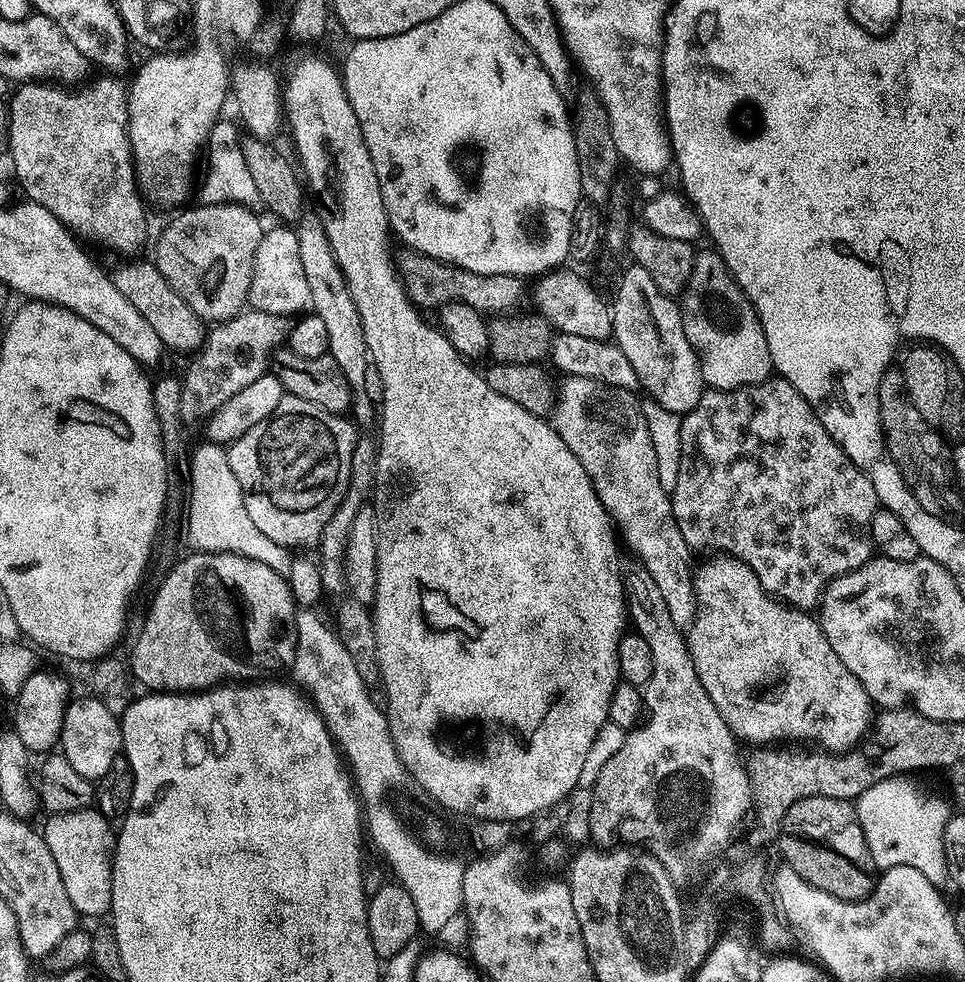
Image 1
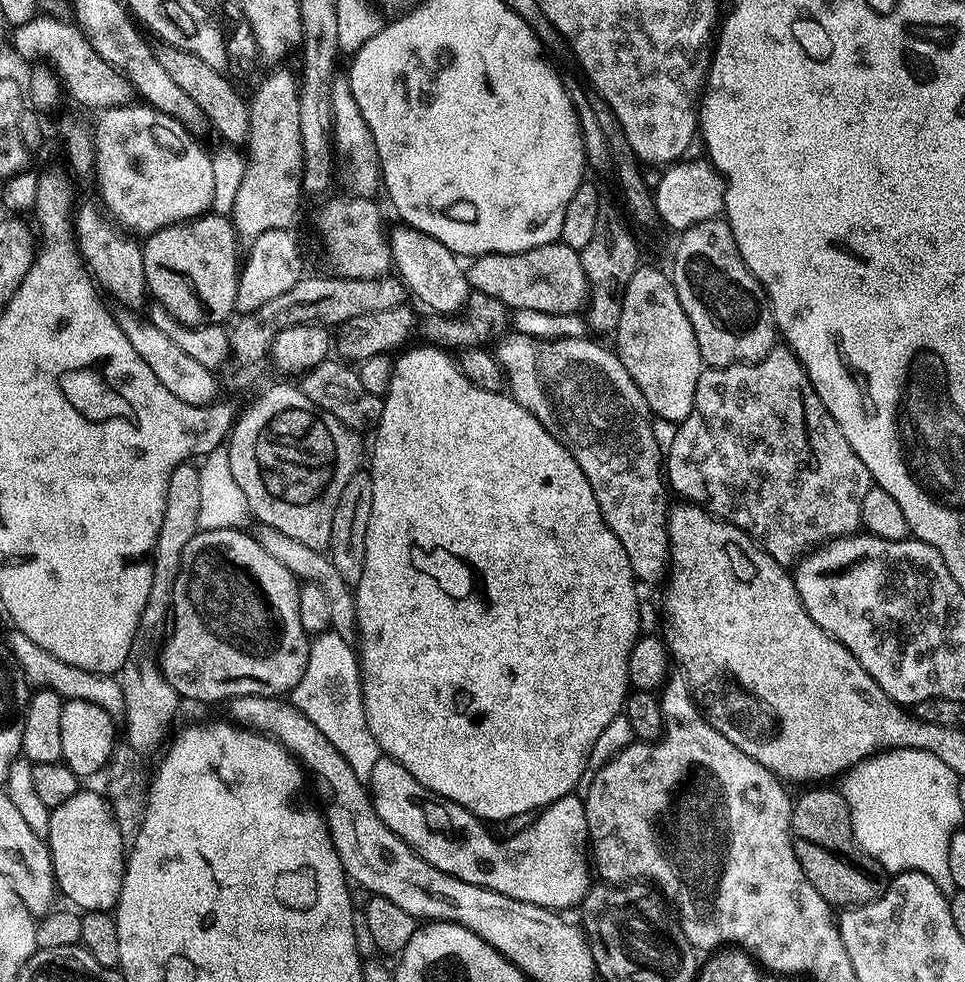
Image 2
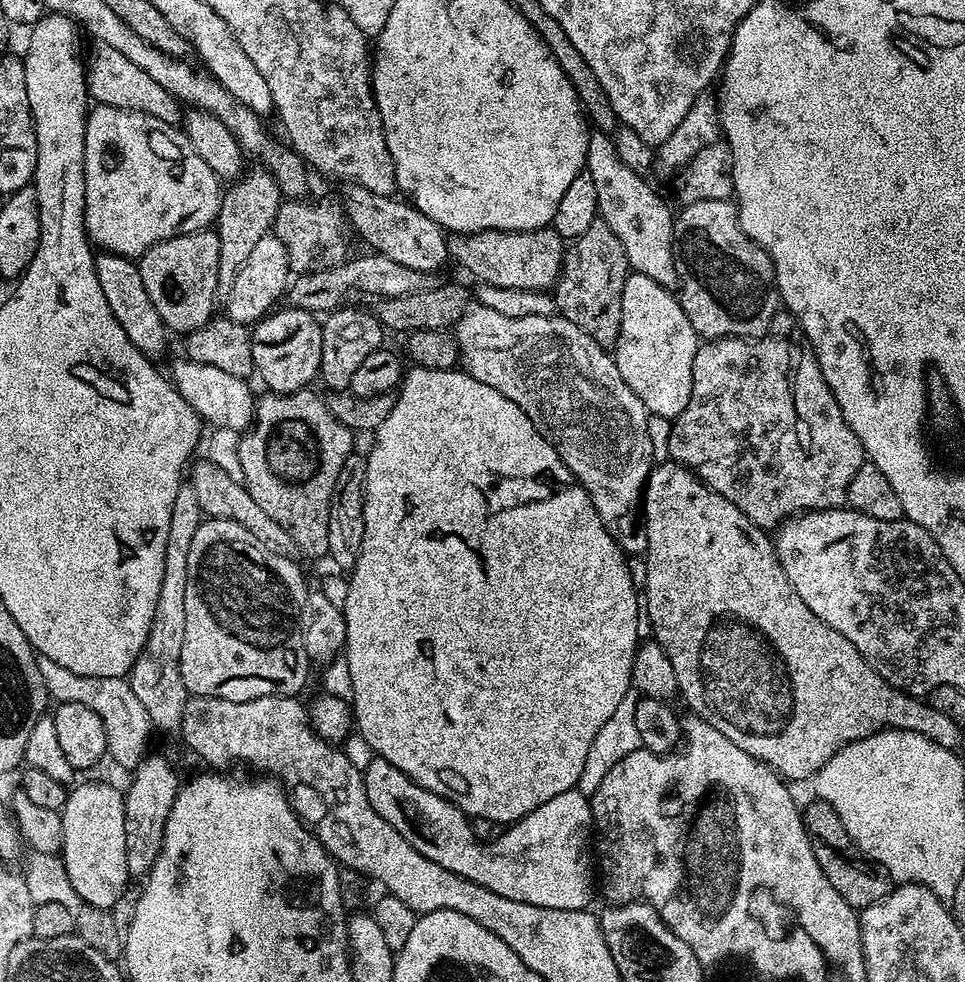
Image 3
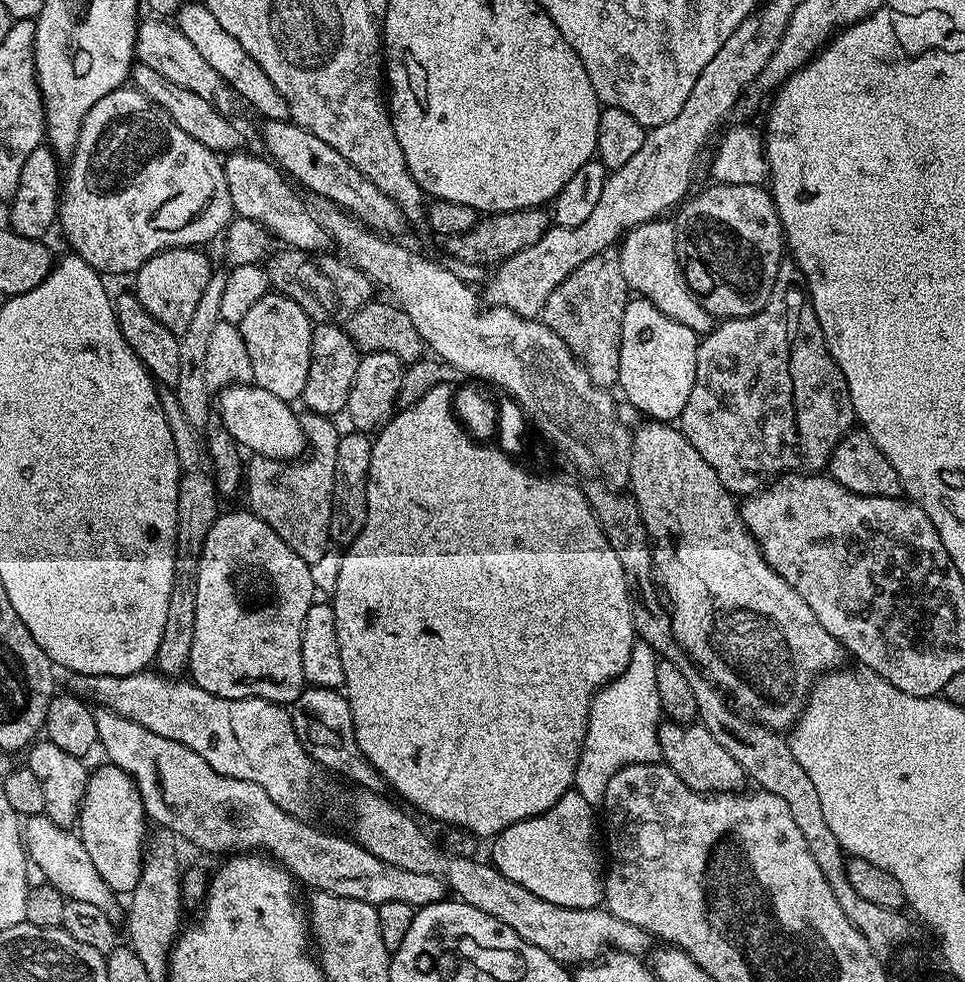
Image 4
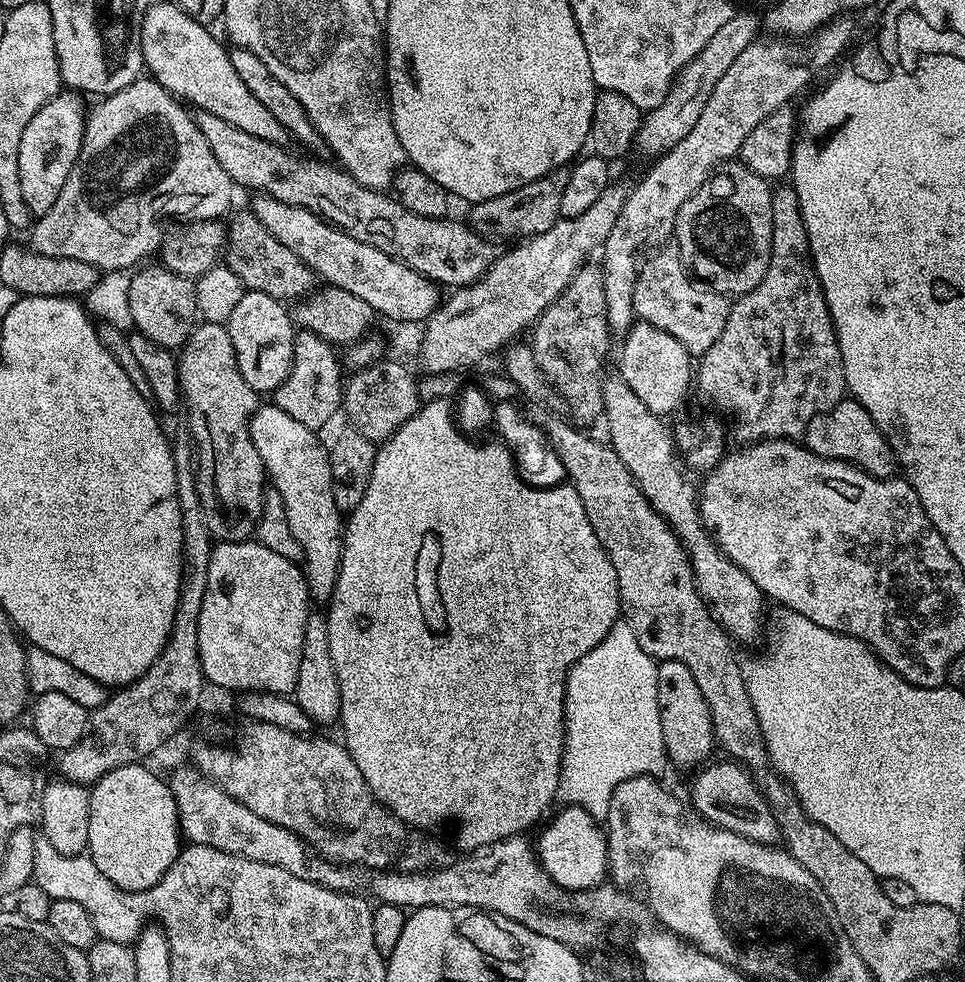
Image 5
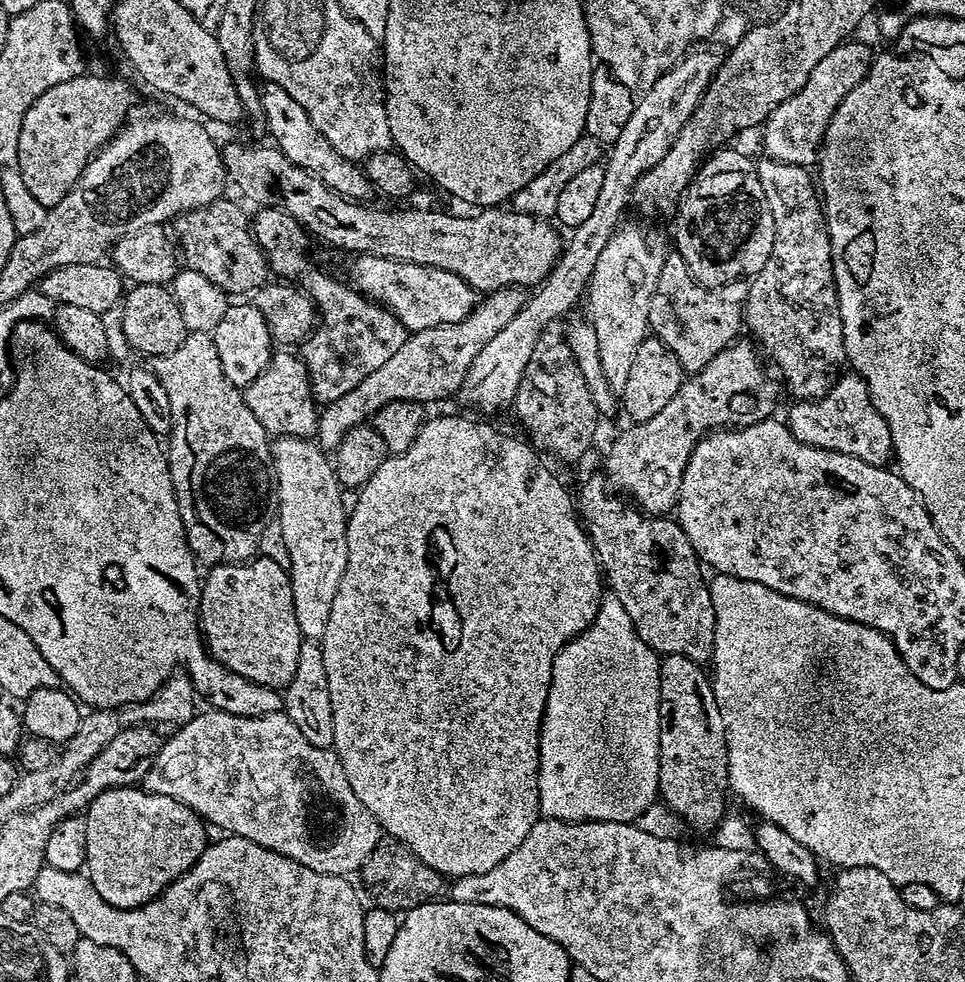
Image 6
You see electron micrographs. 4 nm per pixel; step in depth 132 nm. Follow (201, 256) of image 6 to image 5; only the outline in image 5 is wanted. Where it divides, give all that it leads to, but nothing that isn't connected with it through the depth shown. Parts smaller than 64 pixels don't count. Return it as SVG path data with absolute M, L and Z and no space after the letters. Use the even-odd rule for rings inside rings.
M251 210L231 213L232 221L226 224L226 266L238 274L245 289L258 290L262 294L270 294L281 302L297 301L309 295L317 287L318 277L294 250L282 246Z

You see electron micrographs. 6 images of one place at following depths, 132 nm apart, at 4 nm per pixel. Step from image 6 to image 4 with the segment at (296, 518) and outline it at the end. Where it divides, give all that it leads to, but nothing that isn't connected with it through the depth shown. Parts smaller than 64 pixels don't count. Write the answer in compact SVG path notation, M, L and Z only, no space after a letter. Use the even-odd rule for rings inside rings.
M251 383L234 384L225 388L220 396L220 420L224 431L229 432L241 449L272 460L295 460L306 452L301 419L292 413L293 405L282 398L274 398L270 390L262 390Z

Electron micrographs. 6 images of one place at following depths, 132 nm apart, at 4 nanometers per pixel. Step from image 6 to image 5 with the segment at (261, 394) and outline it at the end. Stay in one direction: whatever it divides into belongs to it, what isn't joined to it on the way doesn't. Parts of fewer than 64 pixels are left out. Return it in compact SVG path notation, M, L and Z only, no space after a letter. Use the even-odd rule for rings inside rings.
M303 331L292 355L292 366L286 382L272 394L273 403L295 421L318 432L341 409L343 403L344 372L335 356L333 345L312 332Z

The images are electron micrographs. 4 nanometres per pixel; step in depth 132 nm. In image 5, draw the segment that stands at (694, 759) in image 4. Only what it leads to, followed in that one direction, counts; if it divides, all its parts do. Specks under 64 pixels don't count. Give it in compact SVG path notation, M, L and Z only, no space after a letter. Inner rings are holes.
M723 759L717 764L705 763L695 773L691 807L709 824L730 830L742 838L750 838L752 842L775 845L781 839L780 827L753 773L731 759Z

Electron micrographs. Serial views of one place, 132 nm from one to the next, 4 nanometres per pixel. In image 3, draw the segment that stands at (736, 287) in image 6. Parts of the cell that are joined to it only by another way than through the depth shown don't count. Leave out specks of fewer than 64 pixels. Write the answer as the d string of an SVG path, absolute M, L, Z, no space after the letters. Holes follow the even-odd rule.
M589 131L584 167L590 174L590 178L594 178L594 187L598 193L598 206L600 207L599 219L604 220L606 226L610 226L610 230L614 230L614 234L618 234L618 238L622 242L622 250L626 250L629 269L638 274L646 274L646 278L654 278L654 282L658 282L663 288L675 289L678 277L676 274L676 249L672 238L674 212L664 205L663 198L647 184L648 180L643 175L630 170L629 166L622 162L618 156L618 150L615 149L613 137L607 131Z

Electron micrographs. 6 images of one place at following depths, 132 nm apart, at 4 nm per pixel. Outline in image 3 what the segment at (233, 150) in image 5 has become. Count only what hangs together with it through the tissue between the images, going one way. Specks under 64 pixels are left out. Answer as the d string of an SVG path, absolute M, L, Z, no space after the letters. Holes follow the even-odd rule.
M101 43L92 44L92 53L86 56L86 79L88 95L97 105L121 108L127 112L150 114L167 124L179 125L182 120L182 106L166 89L154 82L141 67L130 62L113 47Z

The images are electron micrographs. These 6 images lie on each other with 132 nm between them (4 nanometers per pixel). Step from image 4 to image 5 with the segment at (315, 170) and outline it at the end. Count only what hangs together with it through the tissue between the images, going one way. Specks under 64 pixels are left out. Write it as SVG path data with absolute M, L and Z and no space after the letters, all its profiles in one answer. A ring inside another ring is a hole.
M174 2L168 4L149 3L148 7L142 13L140 28L138 24L138 43L140 53L144 56L144 68L149 72L151 79L157 80L167 92L179 98L185 105L201 112L215 114L217 118L222 118L222 122L230 122L230 126L238 126L238 130L246 130L246 134L254 134L254 138L262 138L271 144L281 146L289 143L290 137L288 131L282 126L258 98L250 90L246 90L246 82L238 78L238 70L228 57L229 49L223 48L210 33L207 32L205 25L199 20L190 18Z

